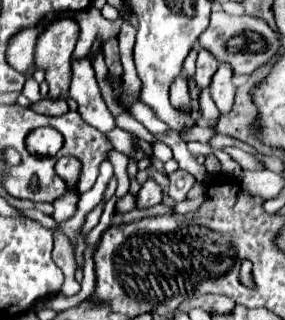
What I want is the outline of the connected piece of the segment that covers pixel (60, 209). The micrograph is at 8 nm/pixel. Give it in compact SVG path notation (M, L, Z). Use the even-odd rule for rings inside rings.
M68 192L68 194L64 194L62 198L58 198L58 200L52 202L52 204L54 204L54 214L52 214L52 218L54 218L58 224L60 224L60 222L66 222L66 220L72 218L74 212L76 212L78 194Z

